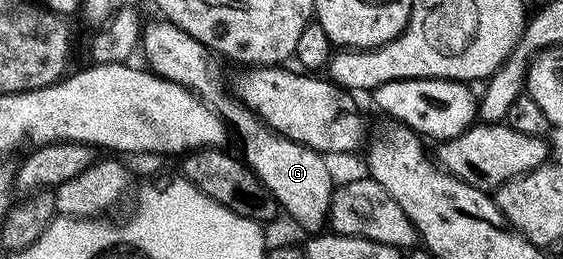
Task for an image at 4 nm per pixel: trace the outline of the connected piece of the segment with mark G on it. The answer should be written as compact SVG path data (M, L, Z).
M157 18L154 24L146 23L141 33L139 48L142 53L145 51L144 63L152 71L179 86L190 88L198 98L220 114L221 119L236 135L237 132L241 135L240 155L249 165L249 169L261 179L263 186L271 190L284 215L286 212L305 234L320 233L328 225L335 179L333 180L333 172L325 161L328 159L322 153L280 136L247 105L230 93L229 97L225 93L225 80L221 77L221 68L213 61L216 60L214 53L183 30L179 30L179 26L169 23L164 18Z

